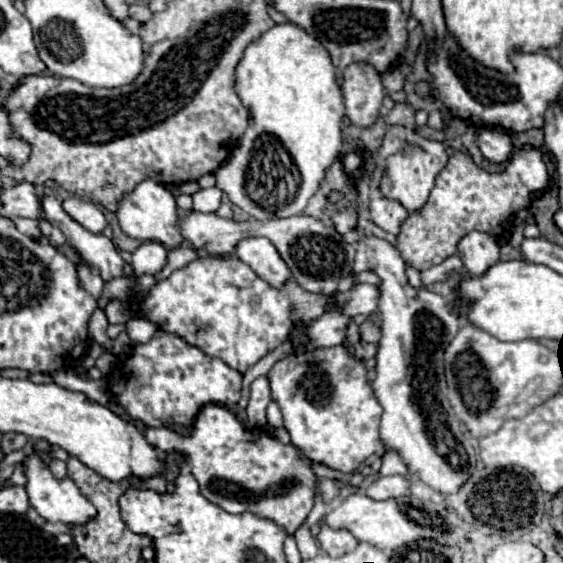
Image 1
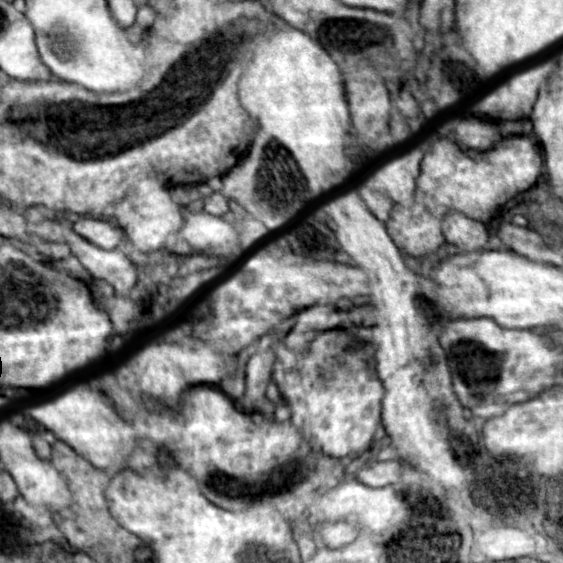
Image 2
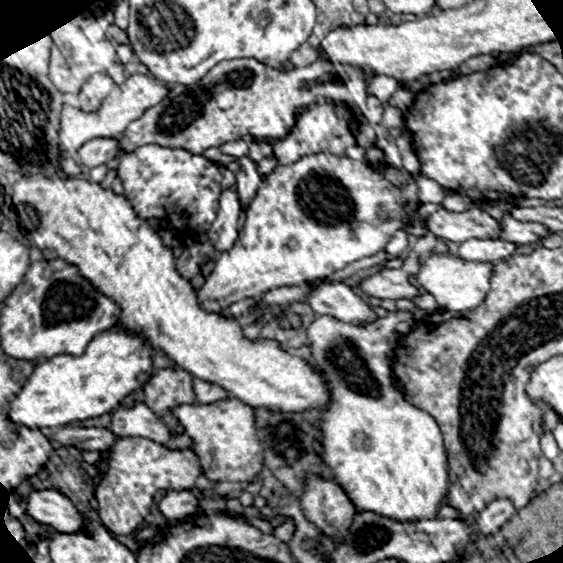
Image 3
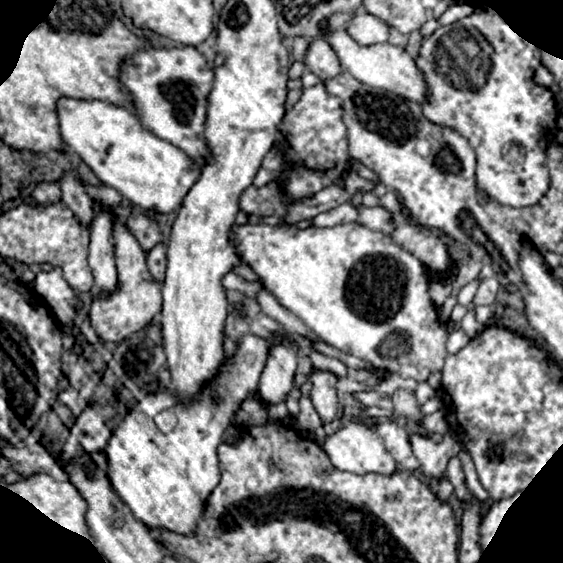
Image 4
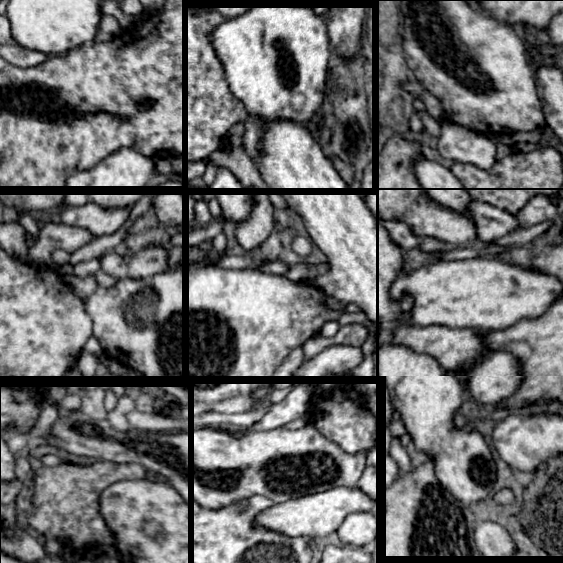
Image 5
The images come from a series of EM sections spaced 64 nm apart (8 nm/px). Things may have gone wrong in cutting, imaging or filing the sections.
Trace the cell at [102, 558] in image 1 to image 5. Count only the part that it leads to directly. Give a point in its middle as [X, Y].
[62, 495]

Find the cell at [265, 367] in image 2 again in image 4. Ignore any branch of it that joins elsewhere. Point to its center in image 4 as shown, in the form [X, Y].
[342, 213]

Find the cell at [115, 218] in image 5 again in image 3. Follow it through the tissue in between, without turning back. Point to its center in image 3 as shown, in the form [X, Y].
[490, 249]

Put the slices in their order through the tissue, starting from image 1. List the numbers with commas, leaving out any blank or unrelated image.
1, 2, 3, 4, 5

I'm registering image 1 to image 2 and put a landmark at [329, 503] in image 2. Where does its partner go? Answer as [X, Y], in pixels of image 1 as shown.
[332, 513]

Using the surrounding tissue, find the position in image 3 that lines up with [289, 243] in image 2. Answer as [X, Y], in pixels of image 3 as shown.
[274, 296]

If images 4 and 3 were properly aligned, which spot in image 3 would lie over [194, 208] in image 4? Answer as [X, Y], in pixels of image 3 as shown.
[172, 330]

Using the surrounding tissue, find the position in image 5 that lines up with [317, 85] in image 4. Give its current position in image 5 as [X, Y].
[370, 459]

